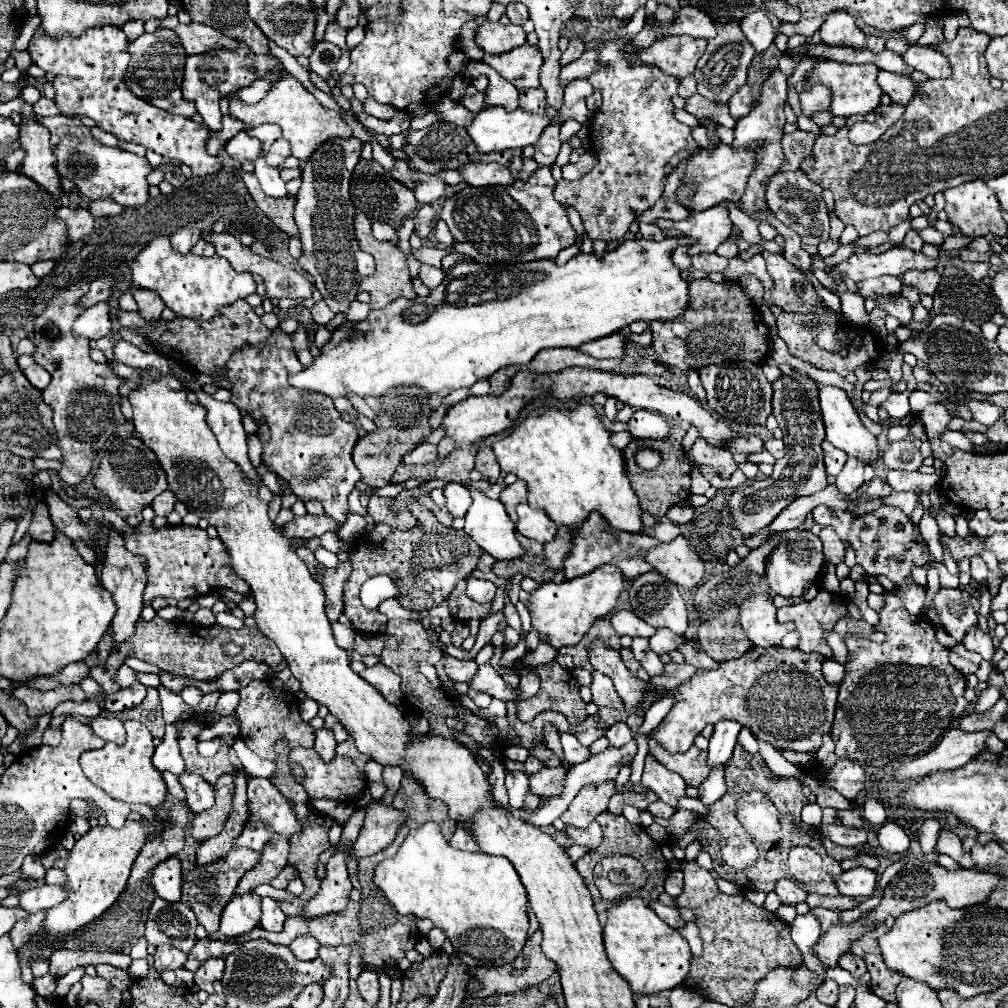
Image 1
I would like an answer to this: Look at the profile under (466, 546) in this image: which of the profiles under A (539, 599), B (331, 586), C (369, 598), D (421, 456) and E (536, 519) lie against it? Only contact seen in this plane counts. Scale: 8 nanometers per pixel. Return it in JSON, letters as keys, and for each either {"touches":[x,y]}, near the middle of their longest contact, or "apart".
{"A":"apart","B":{"touches":[344,585]},"C":{"touches":[367,580]},"D":"apart","E":"apart"}

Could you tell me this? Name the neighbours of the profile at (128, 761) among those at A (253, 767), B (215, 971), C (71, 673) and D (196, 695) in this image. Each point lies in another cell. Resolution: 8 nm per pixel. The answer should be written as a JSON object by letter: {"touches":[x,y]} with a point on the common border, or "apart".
{"A":"apart","B":"apart","C":"apart","D":"apart"}

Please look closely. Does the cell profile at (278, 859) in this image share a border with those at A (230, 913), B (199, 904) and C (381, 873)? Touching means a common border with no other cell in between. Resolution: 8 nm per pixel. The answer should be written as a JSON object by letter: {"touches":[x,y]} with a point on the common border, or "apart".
{"A":{"touches":[243,893]},"B":{"touches":[244,874]},"C":"apart"}

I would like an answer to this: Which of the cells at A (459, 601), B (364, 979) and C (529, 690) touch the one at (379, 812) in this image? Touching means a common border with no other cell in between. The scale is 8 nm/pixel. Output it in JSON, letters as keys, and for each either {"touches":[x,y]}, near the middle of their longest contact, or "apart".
{"A":"apart","B":"apart","C":"apart"}

